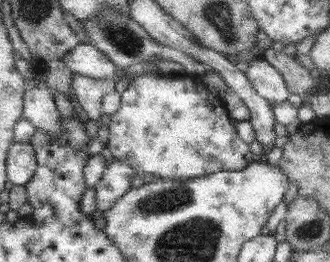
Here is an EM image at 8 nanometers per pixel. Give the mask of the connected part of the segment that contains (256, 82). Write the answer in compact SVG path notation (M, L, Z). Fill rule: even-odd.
M264 56L250 62L245 73L252 81L256 92L273 105L280 105L289 100L292 92L283 74Z

